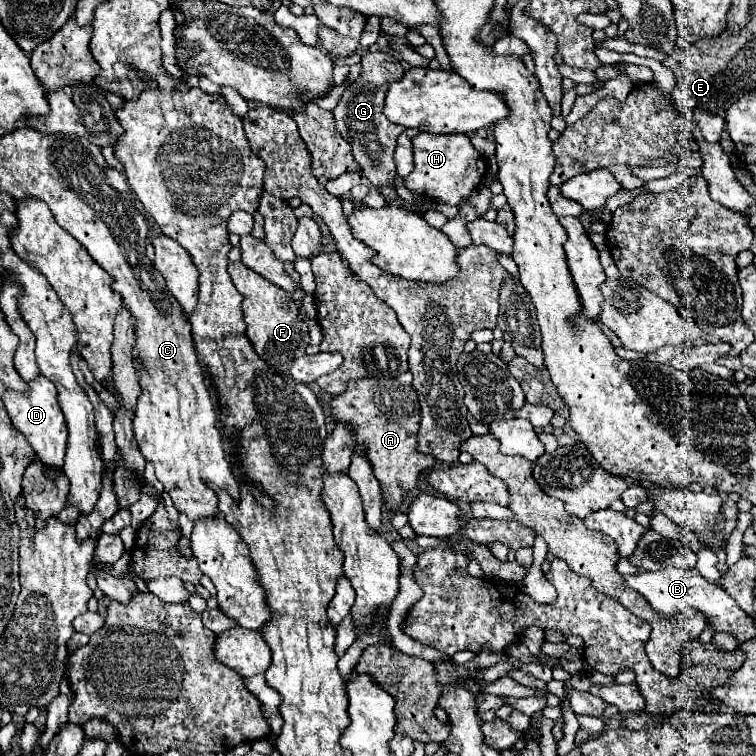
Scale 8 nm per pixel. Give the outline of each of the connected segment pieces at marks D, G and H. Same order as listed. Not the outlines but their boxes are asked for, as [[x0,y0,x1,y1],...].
[[4,377,68,467],[334,51,404,199],[404,133,486,205]]

